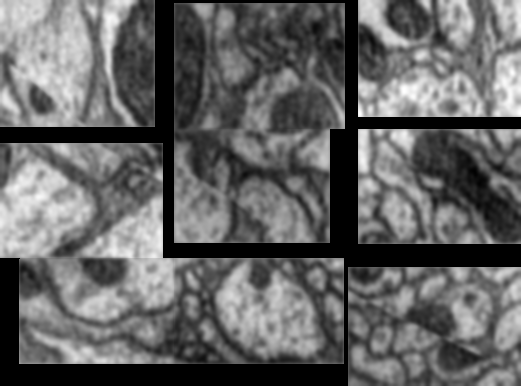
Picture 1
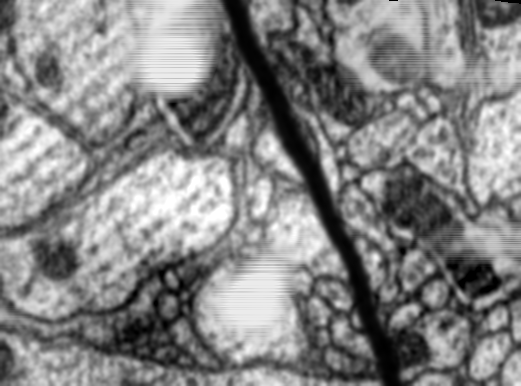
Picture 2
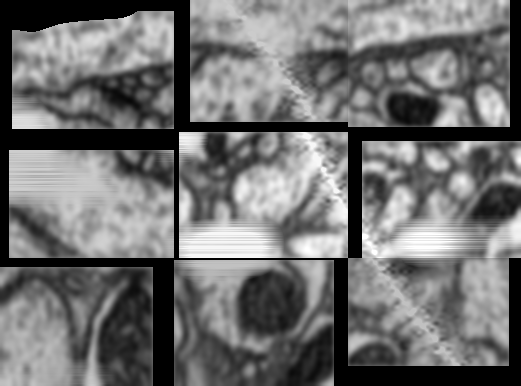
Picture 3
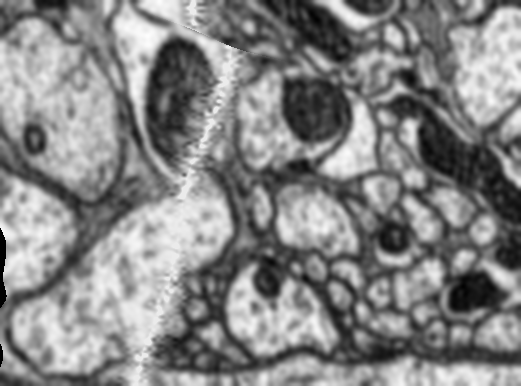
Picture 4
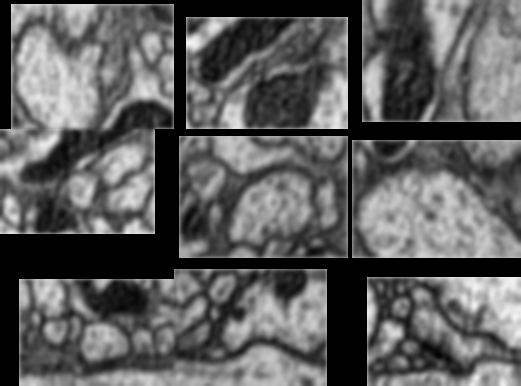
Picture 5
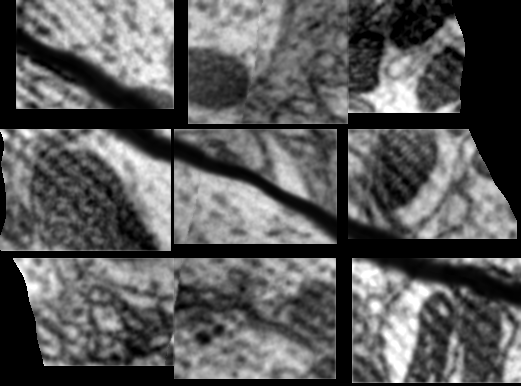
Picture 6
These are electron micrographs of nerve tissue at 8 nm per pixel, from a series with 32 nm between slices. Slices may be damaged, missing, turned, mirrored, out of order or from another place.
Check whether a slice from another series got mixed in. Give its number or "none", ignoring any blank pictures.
6

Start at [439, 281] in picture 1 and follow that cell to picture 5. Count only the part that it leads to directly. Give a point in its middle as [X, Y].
[102, 228]

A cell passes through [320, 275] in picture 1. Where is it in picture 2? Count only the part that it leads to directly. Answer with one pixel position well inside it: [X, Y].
[302, 281]

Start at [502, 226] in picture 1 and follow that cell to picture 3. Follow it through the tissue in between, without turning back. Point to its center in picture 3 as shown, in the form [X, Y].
[499, 217]

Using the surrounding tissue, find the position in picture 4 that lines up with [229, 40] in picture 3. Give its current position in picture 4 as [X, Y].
[278, 369]

